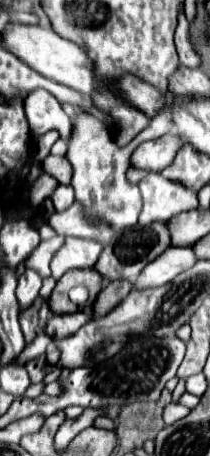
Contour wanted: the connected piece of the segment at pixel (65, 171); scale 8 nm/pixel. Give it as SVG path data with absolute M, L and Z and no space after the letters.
M47 156L43 160L43 172L51 174L53 178L59 180L59 184L71 184L71 174L73 168L67 158L57 158L57 156Z

